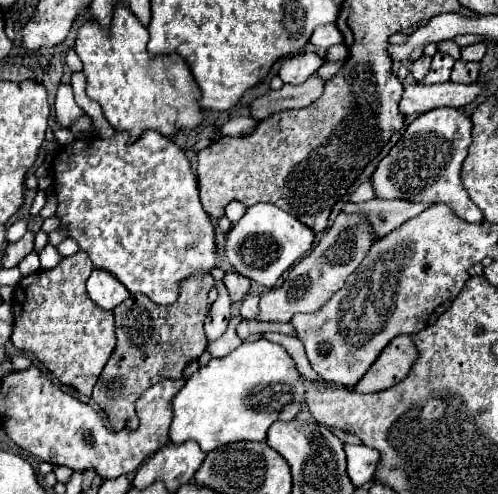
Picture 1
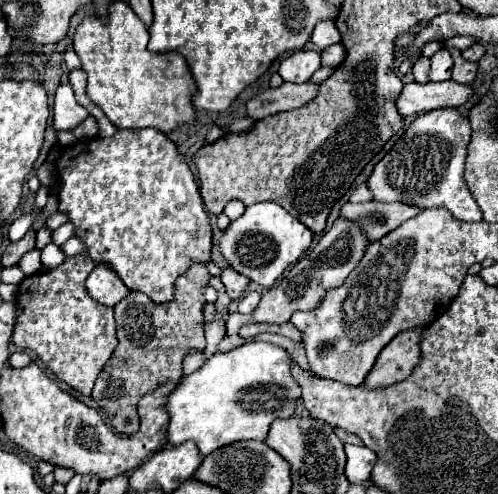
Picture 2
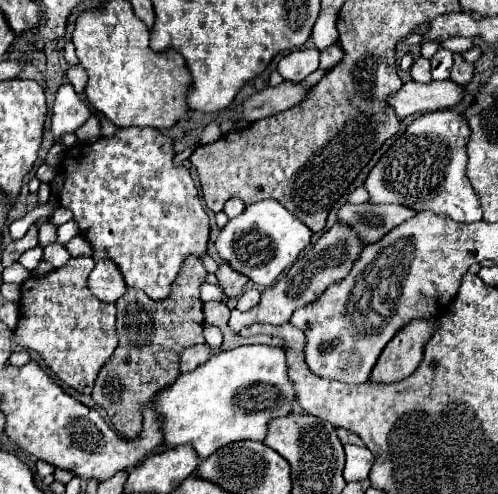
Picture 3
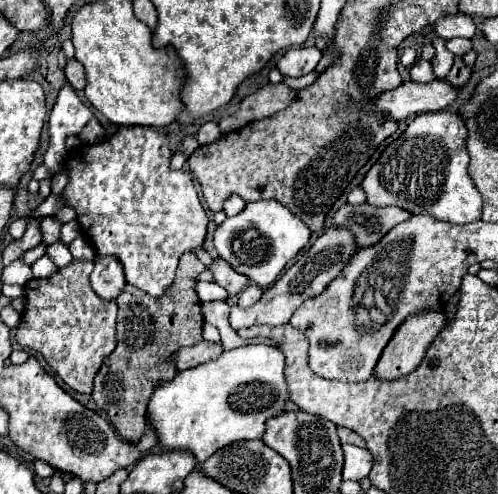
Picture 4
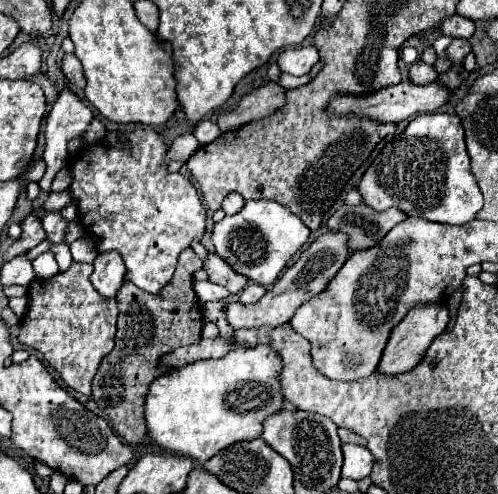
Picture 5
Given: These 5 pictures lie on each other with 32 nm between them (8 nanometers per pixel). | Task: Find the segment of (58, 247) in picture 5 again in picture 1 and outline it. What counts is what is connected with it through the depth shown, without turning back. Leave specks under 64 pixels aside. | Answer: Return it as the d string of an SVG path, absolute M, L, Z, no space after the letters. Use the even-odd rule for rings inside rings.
M50 243L40 252L41 269L50 269L57 266L63 257L58 253L55 246Z

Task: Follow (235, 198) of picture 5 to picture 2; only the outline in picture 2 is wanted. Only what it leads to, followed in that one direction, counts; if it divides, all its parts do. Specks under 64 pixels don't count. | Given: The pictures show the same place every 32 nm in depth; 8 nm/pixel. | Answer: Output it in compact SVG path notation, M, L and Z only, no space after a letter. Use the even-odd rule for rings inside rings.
M230 200L230 202L226 204L226 208L224 208L224 212L226 212L226 216L228 216L230 220L236 220L238 216L242 216L244 210L246 210L246 206L244 206L240 200Z

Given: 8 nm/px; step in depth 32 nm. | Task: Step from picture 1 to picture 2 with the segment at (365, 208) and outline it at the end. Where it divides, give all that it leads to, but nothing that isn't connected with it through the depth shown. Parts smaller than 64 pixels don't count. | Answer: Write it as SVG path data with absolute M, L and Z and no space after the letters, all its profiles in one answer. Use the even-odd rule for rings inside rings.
M370 200L364 204L346 202L340 210L340 216L356 222L360 226L360 230L364 232L364 236L368 238L368 242L376 242L382 236L386 236L388 232L392 232L394 228L398 228L408 218L416 216L418 212L420 212L420 208L416 208L416 206L408 206L408 204L400 204L400 202L384 204L384 202Z

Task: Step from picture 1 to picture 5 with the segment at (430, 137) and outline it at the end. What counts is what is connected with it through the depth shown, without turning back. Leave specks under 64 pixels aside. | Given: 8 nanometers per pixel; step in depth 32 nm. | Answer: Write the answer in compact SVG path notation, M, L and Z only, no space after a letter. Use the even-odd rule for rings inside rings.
M456 114L416 116L406 130L388 142L358 182L362 202L372 210L400 208L406 216L442 224L466 224L482 208L482 192L470 170L464 128Z

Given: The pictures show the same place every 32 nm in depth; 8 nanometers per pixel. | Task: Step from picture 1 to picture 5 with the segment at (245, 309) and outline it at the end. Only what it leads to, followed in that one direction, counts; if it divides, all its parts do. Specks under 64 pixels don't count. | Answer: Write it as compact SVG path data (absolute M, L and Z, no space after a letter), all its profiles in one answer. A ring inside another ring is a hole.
M248 284L248 286L242 290L240 300L242 300L244 304L254 304L256 300L260 300L260 298L264 296L264 292L266 292L264 286L260 286L260 284Z

